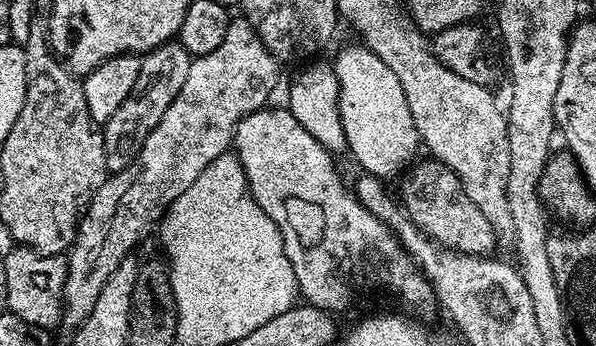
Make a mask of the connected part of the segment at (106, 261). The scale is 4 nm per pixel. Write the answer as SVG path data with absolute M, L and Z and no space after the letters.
M244 17L233 18L229 22L226 29L226 41L222 41L222 45L218 45L218 49L214 49L214 53L206 53L205 55L197 55L193 58L190 65L190 73L186 76L186 82L182 85L182 89L178 93L178 97L174 97L174 101L170 101L170 109L166 109L166 113L162 113L162 121L158 121L158 125L154 125L154 129L150 133L150 137L146 137L146 141L142 145L142 149L133 159L132 164L121 171L114 171L104 180L103 185L93 191L92 199L88 202L88 208L83 211L80 217L80 228L76 230L76 240L73 241L70 250L67 252L68 272L66 273L66 285L64 286L64 318L63 326L69 329L75 329L82 325L82 321L86 321L86 317L90 317L90 309L94 309L94 301L98 301L98 293L102 293L102 285L106 285L106 281L110 281L110 273L114 273L114 269L118 269L118 265L122 265L124 259L129 258L133 254L132 250L147 237L148 234L157 230L158 224L168 211L168 207L178 197L182 197L182 193L186 193L186 189L190 189L190 185L198 179L198 173L202 173L202 169L206 165L213 163L219 155L225 154L233 146L236 137L236 127L250 113L260 110L269 102L268 99L272 95L272 90L276 87L276 82L280 79L281 64L277 58L268 51L267 46L259 39L258 33L248 23Z

